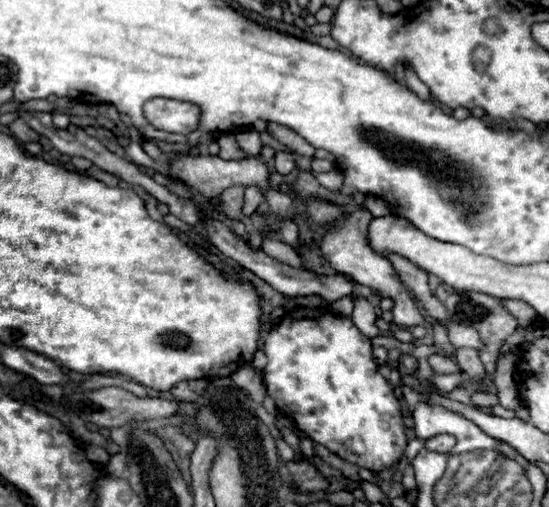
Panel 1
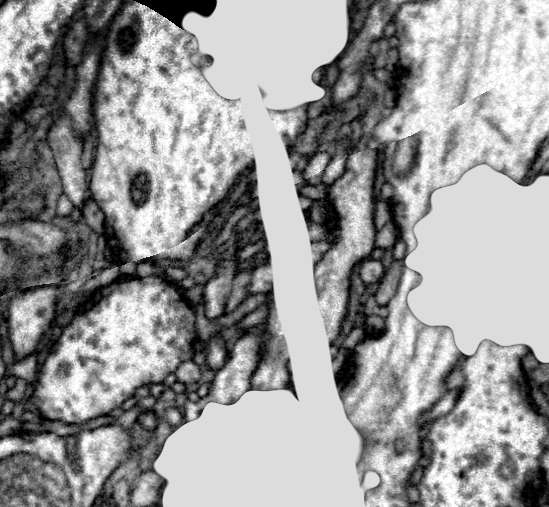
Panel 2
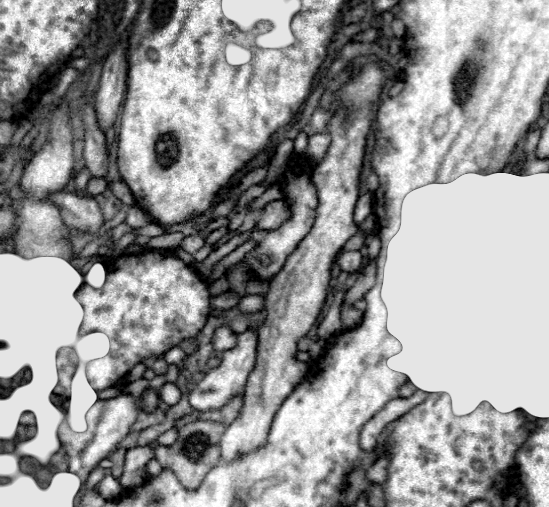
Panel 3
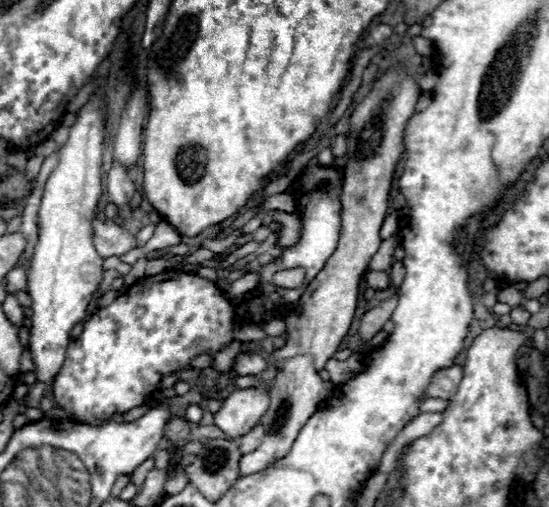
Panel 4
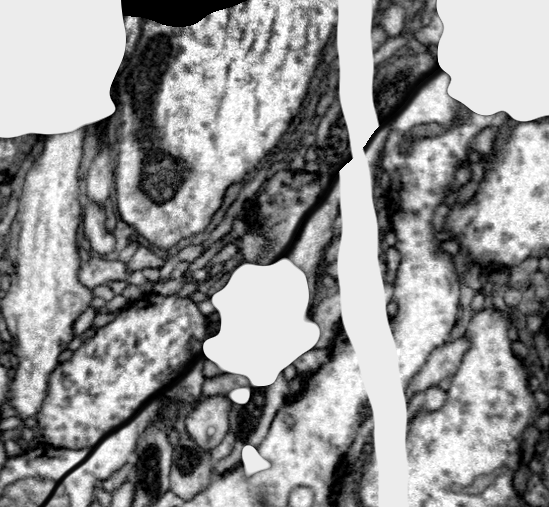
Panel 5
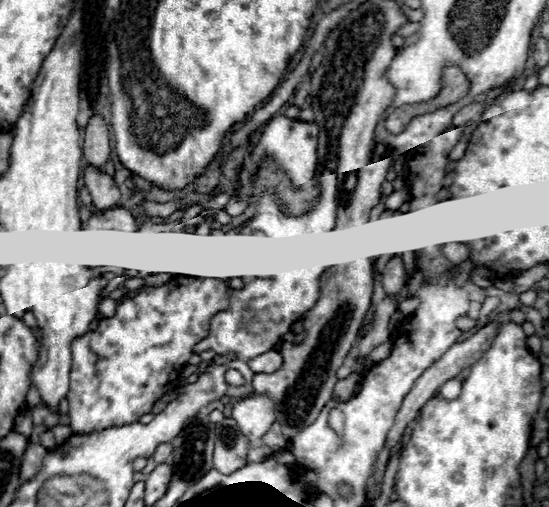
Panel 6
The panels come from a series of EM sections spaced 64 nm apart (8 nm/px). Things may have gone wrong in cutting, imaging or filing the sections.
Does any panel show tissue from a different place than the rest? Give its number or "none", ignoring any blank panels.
none

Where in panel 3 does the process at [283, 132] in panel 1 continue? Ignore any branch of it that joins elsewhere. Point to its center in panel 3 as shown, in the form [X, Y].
[366, 280]

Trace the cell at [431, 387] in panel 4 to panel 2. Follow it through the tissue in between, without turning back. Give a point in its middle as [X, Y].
[455, 379]

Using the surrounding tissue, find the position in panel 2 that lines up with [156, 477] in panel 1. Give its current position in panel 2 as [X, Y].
[5, 182]

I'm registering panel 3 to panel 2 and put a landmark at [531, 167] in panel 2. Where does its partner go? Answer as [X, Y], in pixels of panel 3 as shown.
[517, 161]

